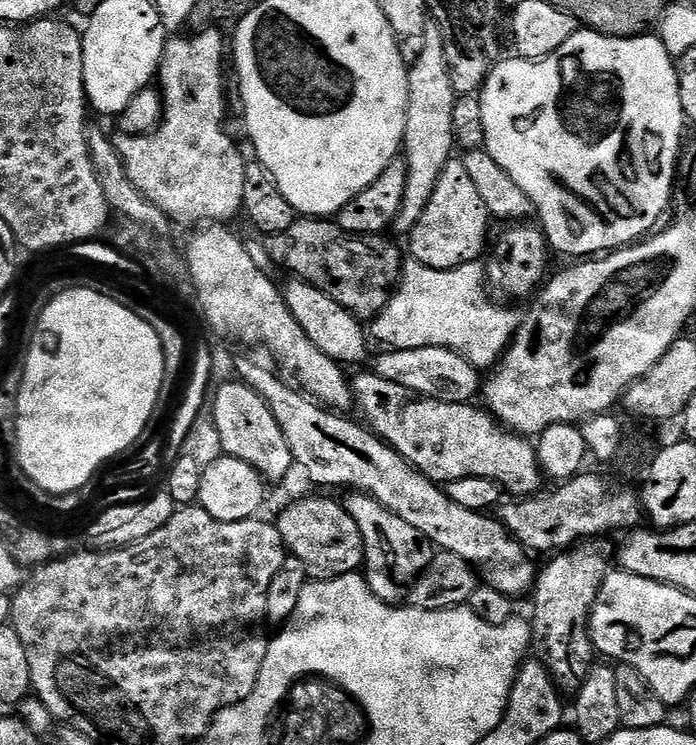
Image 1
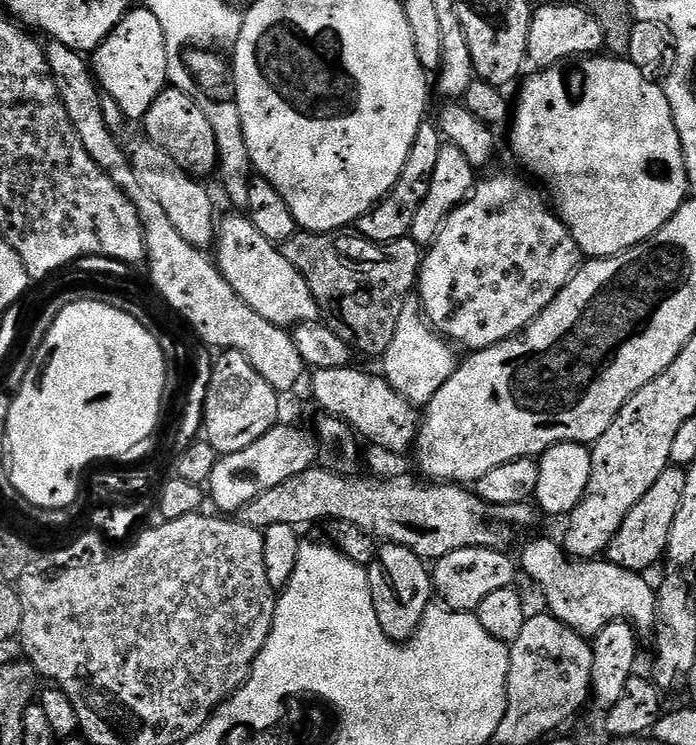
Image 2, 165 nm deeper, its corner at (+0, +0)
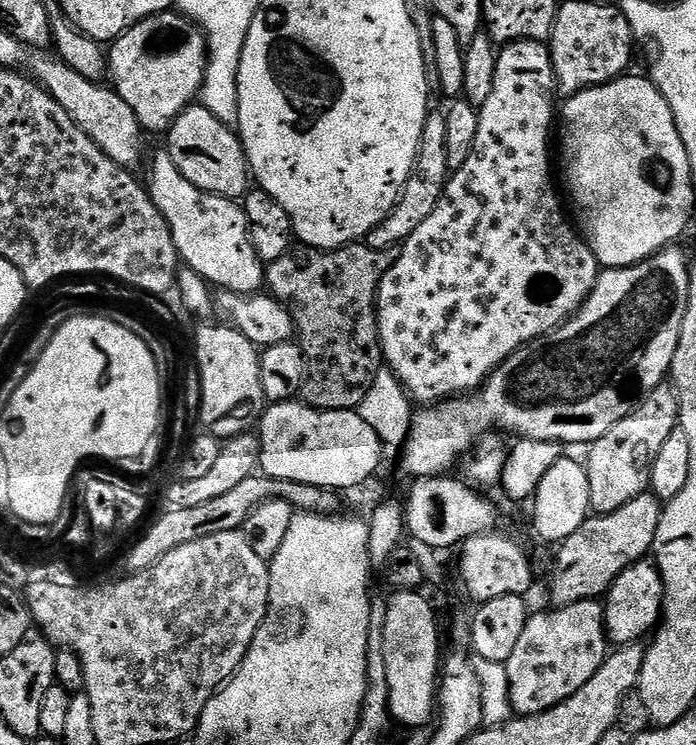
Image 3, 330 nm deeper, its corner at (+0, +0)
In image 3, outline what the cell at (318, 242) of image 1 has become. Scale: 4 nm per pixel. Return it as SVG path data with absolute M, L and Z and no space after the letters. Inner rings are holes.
M357 242L355 244L347 244L344 248L330 249L294 246L286 254L282 254L282 258L278 258L274 263L267 265L267 291L292 316L295 331L298 333L298 343L304 349L304 358L307 361L306 375L304 377L304 385L300 388L299 399L307 404L308 407L317 408L323 412L351 412L359 409L362 398L366 398L366 394L370 394L370 386L374 386L374 378L378 378L378 374L384 364L384 351L380 349L380 327L376 321L376 295L382 278L388 272L389 263L390 256L388 252L379 252L368 247L367 243Z

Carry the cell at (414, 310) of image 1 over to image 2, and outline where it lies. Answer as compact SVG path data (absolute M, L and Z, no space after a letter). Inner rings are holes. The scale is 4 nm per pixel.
M409 302L404 305L398 318L398 330L394 330L394 338L382 357L382 375L394 390L398 390L398 394L402 394L402 398L411 404L426 406L456 373L458 357L455 351L457 349L428 323L423 311Z

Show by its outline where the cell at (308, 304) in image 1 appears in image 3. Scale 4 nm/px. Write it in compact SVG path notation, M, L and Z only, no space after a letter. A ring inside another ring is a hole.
M164 150L152 160L146 187L148 197L170 226L183 267L194 270L194 274L207 280L213 289L236 292L240 296L251 296L265 287L266 265L254 250L248 236L248 219L237 201L198 190L198 186L182 178L172 164L172 157Z

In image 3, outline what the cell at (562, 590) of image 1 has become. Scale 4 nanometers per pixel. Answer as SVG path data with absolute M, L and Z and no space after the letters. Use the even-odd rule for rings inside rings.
M671 386L655 388L634 411L622 422L610 426L602 438L587 449L590 480L590 508L595 515L609 516L614 510L622 510L626 502L634 502L643 492L649 491L652 483L654 458L662 450L666 438L674 434L680 422L676 389Z

